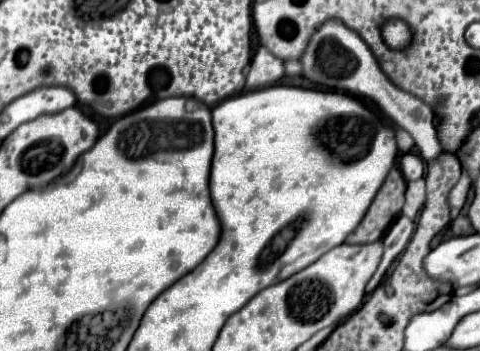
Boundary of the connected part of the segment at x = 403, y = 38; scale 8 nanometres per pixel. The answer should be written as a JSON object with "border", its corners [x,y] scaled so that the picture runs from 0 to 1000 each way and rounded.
{"border":[[[815,54],[798,71],[798,111],[815,140],[844,140],[856,111],[856,88],[835,54]]]}

